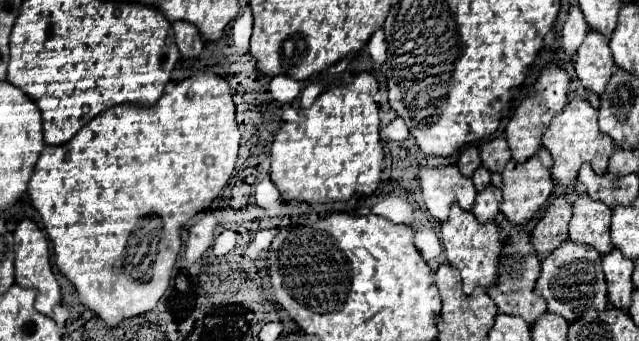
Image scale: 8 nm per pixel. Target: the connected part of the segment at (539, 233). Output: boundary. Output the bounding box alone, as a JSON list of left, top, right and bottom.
[532,197,572,261]

